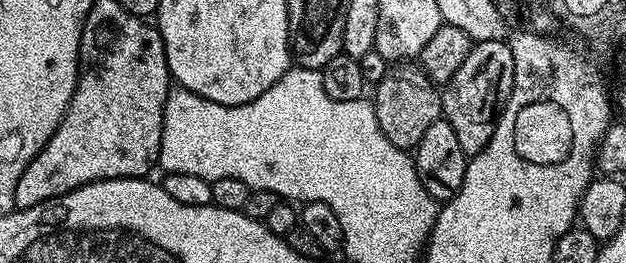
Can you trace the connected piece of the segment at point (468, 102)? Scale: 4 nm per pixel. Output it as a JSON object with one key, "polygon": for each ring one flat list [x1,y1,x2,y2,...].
{"polygon":[[505,40,479,41,470,47,463,66,443,86,443,118,455,130,455,138,459,138,466,157,477,156,491,142,491,134,495,134,497,120,509,100,514,74,515,62]]}

